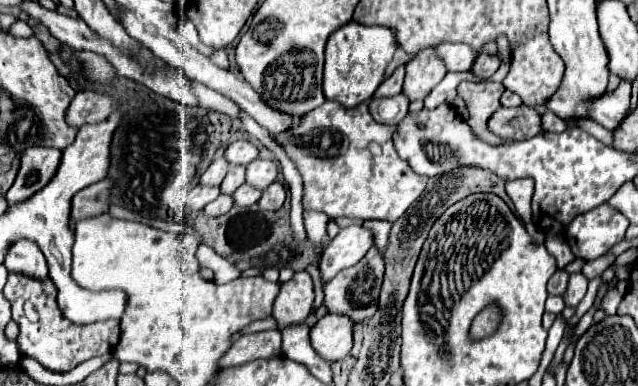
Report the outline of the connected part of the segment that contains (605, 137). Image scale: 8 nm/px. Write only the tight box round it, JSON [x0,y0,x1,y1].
[566,119,613,146]

